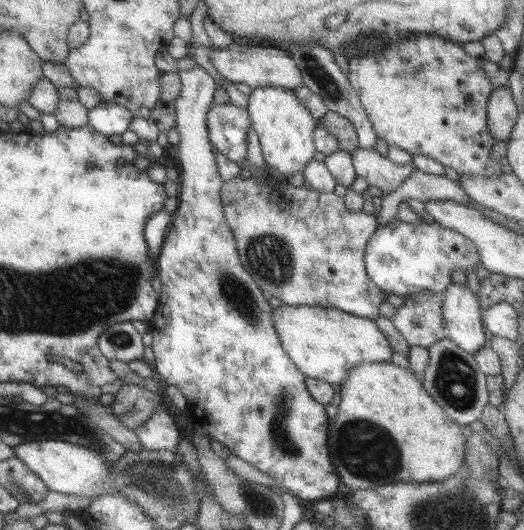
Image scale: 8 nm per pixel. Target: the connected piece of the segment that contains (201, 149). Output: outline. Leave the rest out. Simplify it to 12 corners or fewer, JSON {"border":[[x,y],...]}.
{"border":[[178,73],[180,198],[148,323],[191,422],[304,504],[330,420],[240,264]]}

